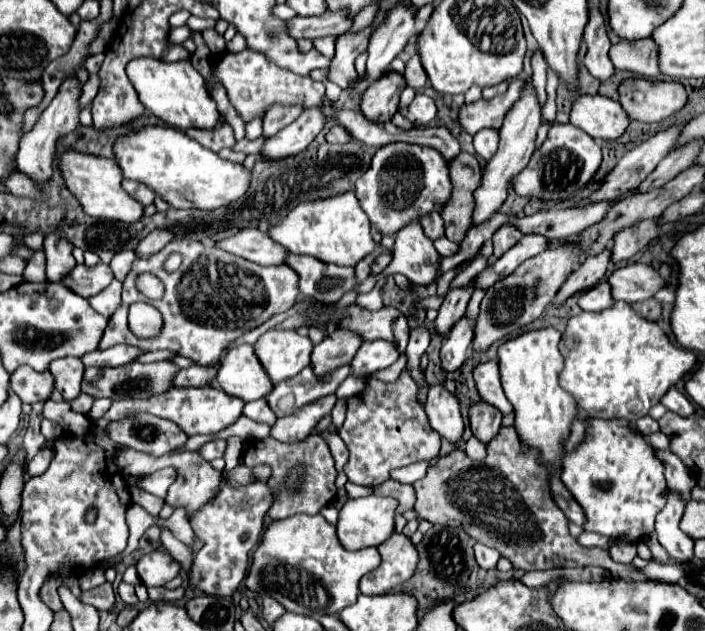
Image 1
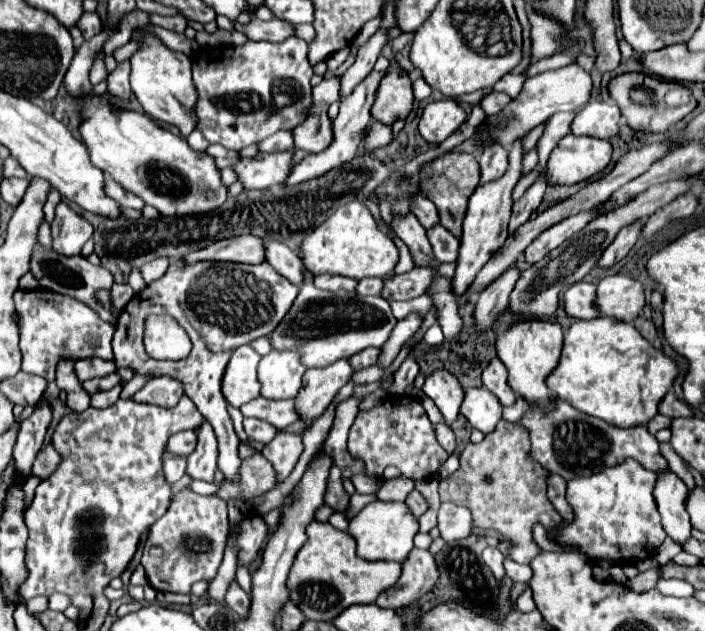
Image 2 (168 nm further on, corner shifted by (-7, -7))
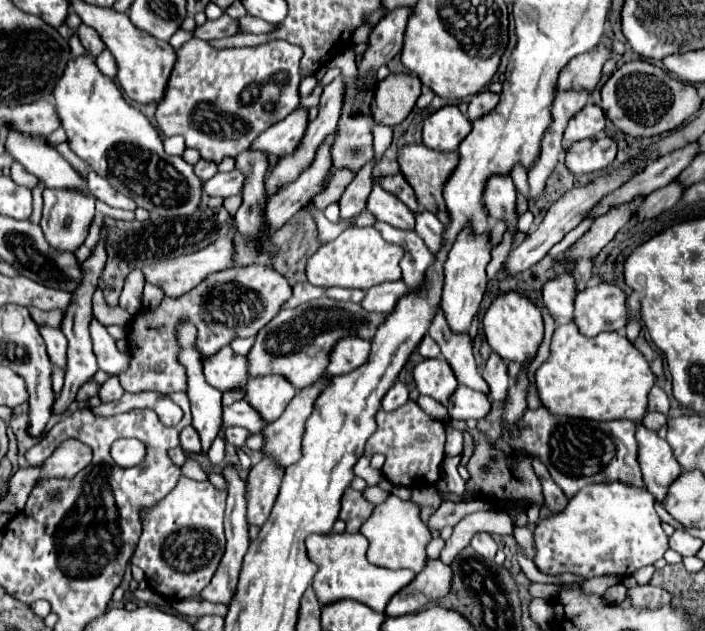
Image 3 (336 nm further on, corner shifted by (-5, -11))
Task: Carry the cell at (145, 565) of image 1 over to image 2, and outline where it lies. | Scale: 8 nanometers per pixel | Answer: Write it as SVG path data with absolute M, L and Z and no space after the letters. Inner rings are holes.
M188 486L180 490L172 502L168 512L156 520L148 532L142 552L142 566L146 570L148 582L158 592L180 592L188 594L192 584L198 580L212 582L224 554L224 546L228 540L228 510L226 502L212 494L200 496L194 494Z

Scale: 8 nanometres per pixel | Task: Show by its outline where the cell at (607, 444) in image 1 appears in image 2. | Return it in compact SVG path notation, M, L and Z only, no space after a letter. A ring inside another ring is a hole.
M626 460L616 468L606 468L602 474L574 478L568 482L566 494L566 500L574 510L574 520L556 528L552 540L562 546L576 546L590 560L646 560L666 538L652 490L654 472L648 472L636 460Z

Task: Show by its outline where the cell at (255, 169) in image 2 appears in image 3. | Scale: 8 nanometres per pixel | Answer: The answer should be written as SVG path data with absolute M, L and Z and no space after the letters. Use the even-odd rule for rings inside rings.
M218 172L214 178L210 178L208 182L204 182L204 194L208 196L232 196L232 194L240 194L240 188L244 188L244 180L246 176L242 172Z

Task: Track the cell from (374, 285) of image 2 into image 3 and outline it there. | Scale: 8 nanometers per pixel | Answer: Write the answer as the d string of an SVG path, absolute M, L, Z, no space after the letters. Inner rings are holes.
M328 288L326 296L334 298L334 300L352 300L352 302L360 302L364 300L366 292L356 292L356 290L346 290L346 288Z

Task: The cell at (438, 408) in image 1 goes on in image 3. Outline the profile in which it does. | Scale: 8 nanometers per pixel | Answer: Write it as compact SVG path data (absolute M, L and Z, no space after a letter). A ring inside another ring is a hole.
M438 358L416 364L414 382L420 394L430 396L444 406L448 406L452 392L456 392L458 388L458 380L452 368L446 364L446 360L438 360Z

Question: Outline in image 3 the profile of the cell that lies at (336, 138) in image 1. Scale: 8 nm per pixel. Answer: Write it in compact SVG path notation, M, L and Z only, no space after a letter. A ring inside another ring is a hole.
M298 108L296 112L288 114L284 120L276 122L272 128L262 132L254 140L252 148L268 154L284 156L292 152L296 144L300 144L300 136L304 136L304 128L308 128L308 108Z

